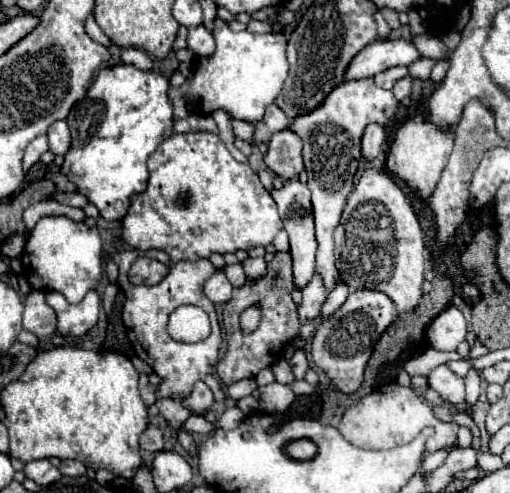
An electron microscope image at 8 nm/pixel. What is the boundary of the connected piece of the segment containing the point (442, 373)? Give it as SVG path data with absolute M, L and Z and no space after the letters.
M445 364L440 365L432 370L428 375L428 384L442 397L446 403L462 403L464 401L464 379L454 375Z

